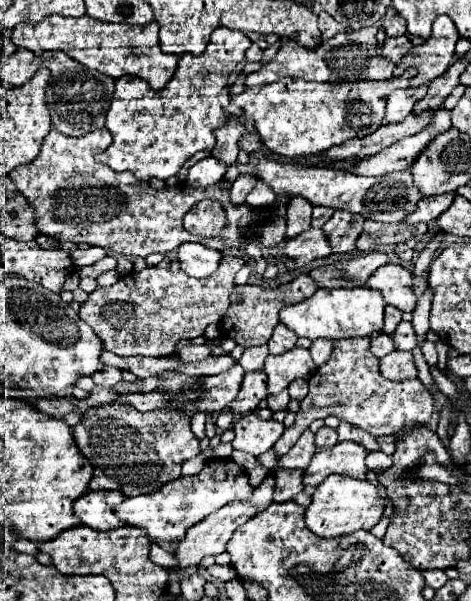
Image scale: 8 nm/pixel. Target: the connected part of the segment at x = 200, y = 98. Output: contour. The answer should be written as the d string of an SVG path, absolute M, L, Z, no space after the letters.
M220 26L218 30L214 30L206 50L200 56L194 56L194 54L180 56L178 68L172 80L162 90L152 90L142 78L136 78L136 76L118 78L110 110L106 114L106 128L112 132L112 144L104 150L100 162L108 164L116 172L130 170L138 180L144 180L144 182L150 178L166 180L170 176L176 176L178 170L184 166L184 162L196 152L212 150L216 142L214 130L222 128L228 120L228 114L224 112L218 100L226 84L216 84L216 78L230 76L236 70L236 66L244 60L244 52L250 48L250 44L252 42L244 32L226 30L224 26Z

